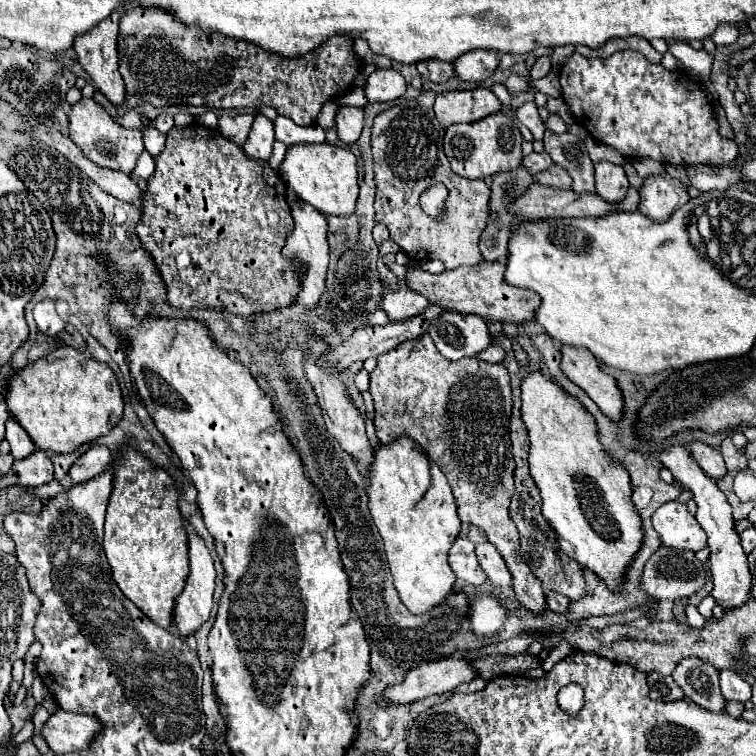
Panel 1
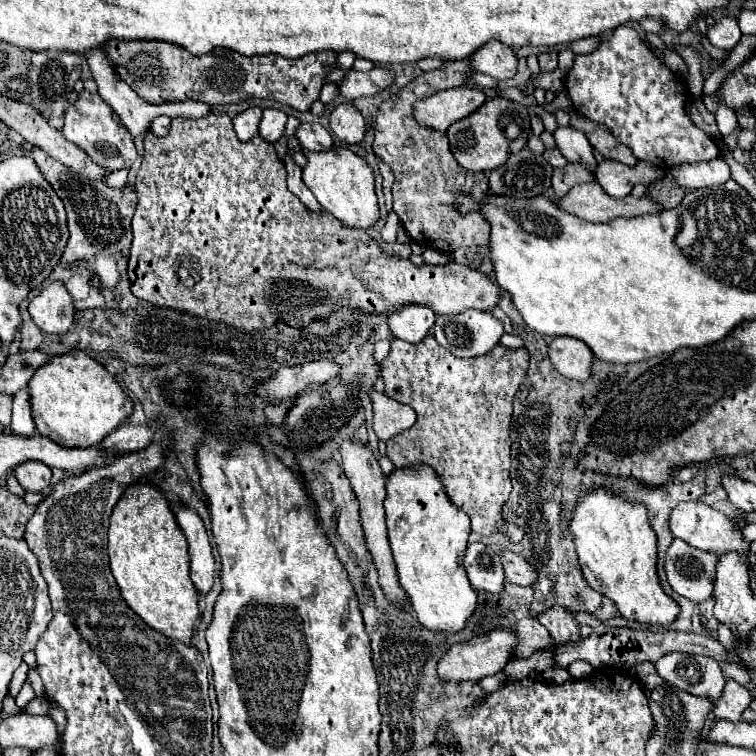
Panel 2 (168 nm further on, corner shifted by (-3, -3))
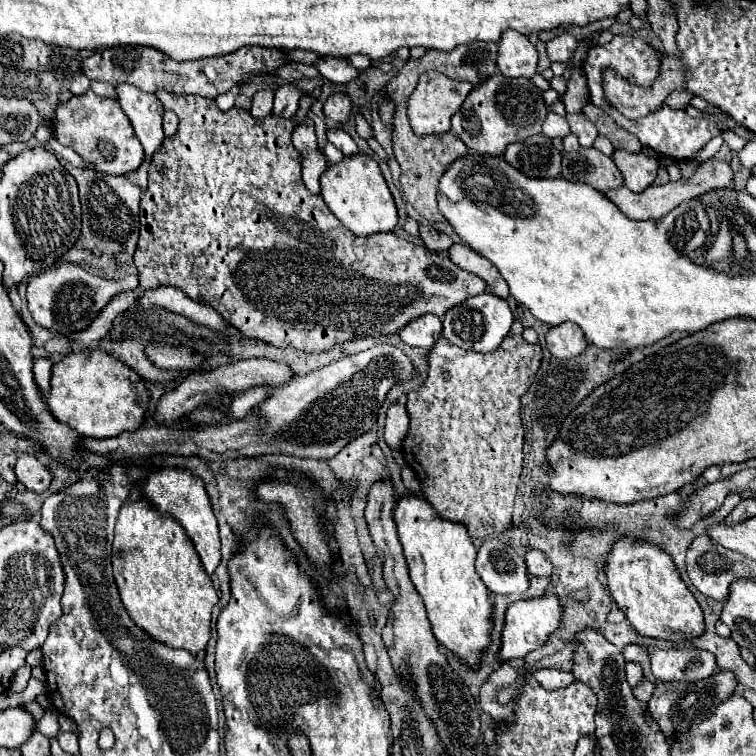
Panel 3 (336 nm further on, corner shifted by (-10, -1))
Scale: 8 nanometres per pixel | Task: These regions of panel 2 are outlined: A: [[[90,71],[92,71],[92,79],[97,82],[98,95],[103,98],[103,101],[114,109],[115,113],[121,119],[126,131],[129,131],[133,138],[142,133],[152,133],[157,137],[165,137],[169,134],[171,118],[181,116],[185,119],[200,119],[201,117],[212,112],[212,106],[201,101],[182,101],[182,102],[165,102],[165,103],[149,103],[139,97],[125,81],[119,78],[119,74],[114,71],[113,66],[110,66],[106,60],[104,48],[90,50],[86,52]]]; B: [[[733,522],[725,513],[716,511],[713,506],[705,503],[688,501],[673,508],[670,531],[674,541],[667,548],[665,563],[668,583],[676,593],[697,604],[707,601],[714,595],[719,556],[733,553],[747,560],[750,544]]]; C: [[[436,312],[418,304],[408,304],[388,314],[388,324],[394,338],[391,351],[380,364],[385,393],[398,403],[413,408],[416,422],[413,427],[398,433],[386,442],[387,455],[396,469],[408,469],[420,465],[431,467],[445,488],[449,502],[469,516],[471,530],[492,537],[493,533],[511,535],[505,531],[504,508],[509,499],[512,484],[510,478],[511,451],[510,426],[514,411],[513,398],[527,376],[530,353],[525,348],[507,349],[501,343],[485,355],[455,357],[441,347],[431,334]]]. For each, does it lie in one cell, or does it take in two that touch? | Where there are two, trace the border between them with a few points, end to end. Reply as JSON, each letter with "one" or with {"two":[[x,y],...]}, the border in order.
{"A":{"two":[[170,118],[165,114],[157,116],[150,123],[149,131]]},"B":{"two":[[674,538],[681,538],[691,546],[712,551],[718,556]]},"C":{"two":[[430,334],[415,343],[394,338]]}}

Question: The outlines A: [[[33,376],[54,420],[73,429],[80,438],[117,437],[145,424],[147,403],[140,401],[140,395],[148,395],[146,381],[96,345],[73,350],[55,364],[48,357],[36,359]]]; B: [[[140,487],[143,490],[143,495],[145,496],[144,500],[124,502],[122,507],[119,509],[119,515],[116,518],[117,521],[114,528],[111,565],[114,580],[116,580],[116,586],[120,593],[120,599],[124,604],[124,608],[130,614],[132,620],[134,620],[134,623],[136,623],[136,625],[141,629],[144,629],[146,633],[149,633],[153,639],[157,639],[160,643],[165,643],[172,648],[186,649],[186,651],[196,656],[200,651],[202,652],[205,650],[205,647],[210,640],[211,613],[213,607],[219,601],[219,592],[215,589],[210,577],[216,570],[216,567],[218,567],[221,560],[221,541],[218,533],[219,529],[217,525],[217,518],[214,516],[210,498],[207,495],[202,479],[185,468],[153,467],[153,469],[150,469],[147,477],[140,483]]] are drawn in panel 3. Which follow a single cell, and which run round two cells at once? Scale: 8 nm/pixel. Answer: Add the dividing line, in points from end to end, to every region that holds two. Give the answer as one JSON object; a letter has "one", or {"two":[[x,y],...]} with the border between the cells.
{"A":{"two":[[53,364],[50,367],[50,390],[46,398]]},"B":{"two":[[144,499],[159,511],[169,514],[183,528],[197,552],[203,570],[209,576]]}}

